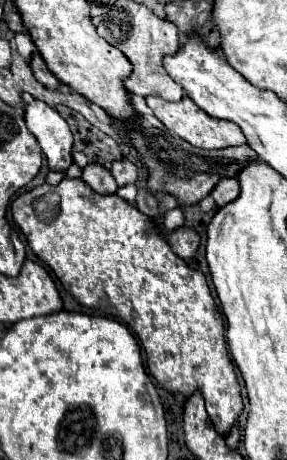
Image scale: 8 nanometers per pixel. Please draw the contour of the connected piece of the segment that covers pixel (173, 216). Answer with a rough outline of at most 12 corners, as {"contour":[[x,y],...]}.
{"contour":[[178,207],[164,213],[168,231],[184,225],[184,215]]}

